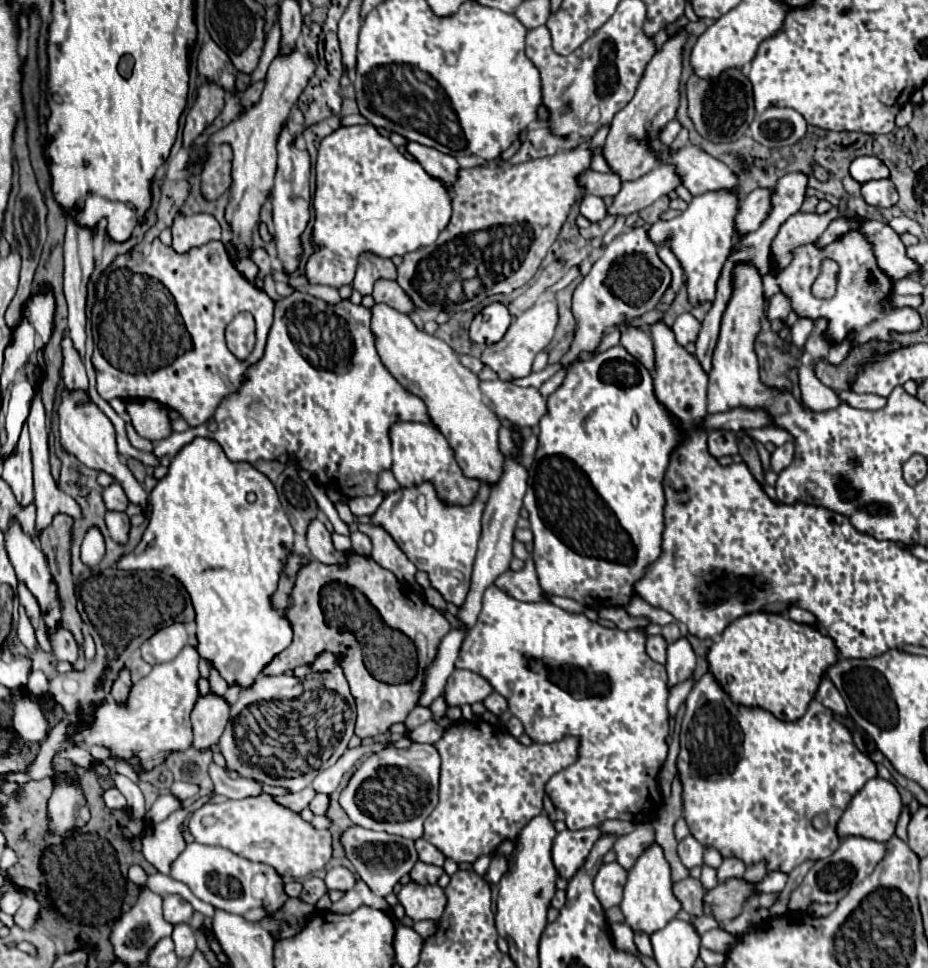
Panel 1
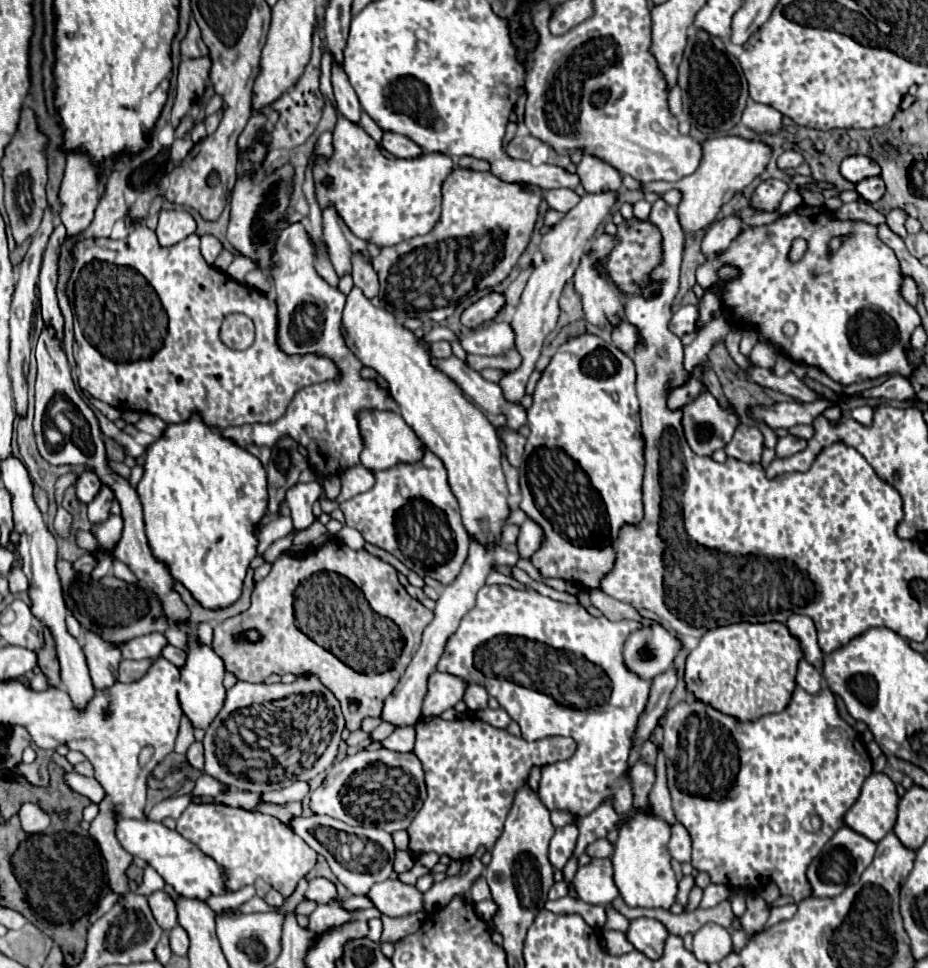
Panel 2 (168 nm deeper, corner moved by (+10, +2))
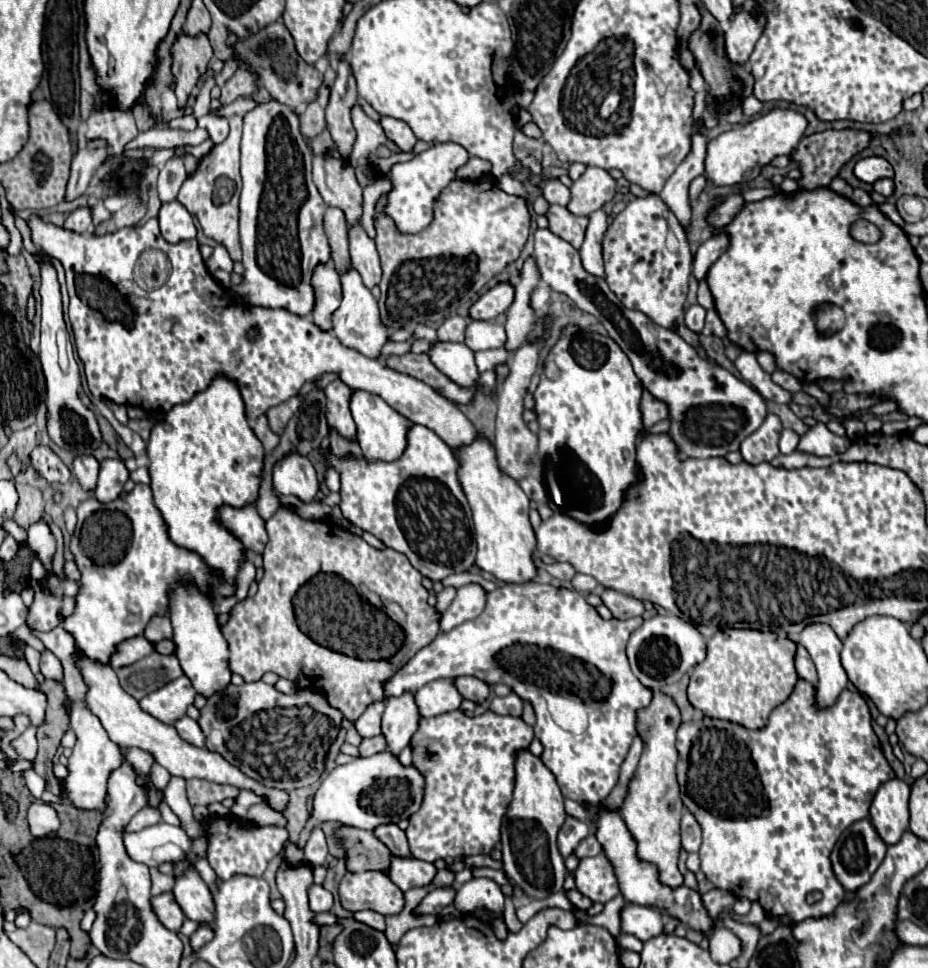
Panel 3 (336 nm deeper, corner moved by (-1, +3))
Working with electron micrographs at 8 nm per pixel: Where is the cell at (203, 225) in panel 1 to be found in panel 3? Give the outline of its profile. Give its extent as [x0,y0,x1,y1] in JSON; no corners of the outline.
[159,201,197,243]

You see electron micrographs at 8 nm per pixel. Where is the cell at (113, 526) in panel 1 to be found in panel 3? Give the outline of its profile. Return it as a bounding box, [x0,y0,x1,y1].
[95,459,129,503]

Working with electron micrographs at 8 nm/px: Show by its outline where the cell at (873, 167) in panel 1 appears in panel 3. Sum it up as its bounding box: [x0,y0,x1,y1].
[855,157,893,183]

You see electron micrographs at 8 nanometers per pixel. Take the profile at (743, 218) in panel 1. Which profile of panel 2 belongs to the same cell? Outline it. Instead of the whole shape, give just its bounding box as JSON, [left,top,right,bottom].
[700,216,742,254]

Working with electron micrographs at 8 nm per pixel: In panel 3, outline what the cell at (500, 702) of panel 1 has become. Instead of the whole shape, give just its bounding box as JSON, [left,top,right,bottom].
[455,677,491,705]

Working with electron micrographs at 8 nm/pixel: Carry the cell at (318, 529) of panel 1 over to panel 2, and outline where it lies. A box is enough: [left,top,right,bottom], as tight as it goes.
[286,482,322,530]

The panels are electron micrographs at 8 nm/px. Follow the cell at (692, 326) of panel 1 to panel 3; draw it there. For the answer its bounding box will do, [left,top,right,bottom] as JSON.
[683,305,705,333]

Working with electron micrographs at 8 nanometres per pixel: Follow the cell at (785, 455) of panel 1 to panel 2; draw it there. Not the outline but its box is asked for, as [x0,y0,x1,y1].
[776,434,806,458]

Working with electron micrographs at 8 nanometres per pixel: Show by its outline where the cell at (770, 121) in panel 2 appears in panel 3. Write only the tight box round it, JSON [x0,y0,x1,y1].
[743,97,763,117]

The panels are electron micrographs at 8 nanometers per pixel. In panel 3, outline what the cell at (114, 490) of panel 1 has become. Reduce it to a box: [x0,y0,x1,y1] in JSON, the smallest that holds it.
[73,455,99,491]

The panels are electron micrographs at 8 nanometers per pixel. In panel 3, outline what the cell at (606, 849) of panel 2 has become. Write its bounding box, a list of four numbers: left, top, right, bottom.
[575,835,603,859]

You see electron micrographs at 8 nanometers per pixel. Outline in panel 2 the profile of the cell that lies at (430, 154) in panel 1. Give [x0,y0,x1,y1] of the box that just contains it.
[382,132,422,158]

